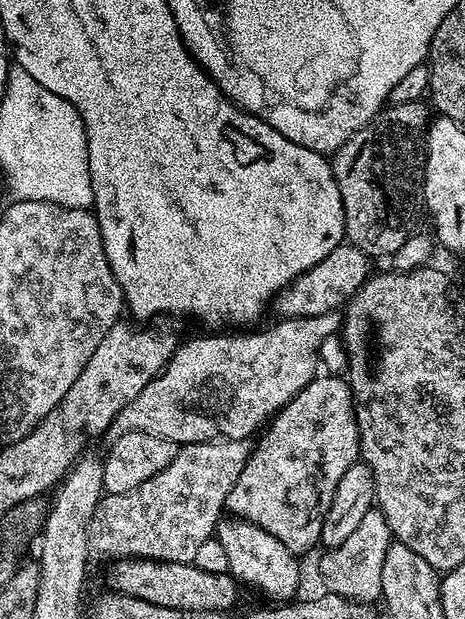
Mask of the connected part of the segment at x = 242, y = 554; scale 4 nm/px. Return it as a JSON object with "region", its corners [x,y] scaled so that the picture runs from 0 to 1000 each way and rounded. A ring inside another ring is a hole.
{"region":[[[505,835],[475,837],[465,847],[460,869],[486,887],[490,927],[527,950],[561,955],[576,971],[619,971],[645,948],[645,910],[639,892],[615,887],[598,868],[572,861],[544,845]],[[533,947],[533,948],[531,948]]]}

